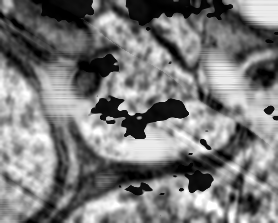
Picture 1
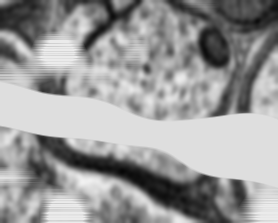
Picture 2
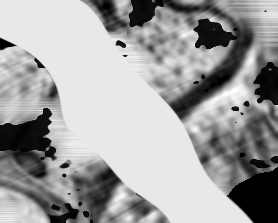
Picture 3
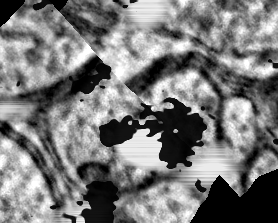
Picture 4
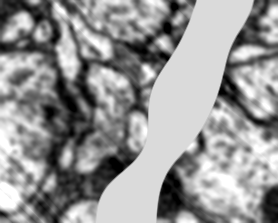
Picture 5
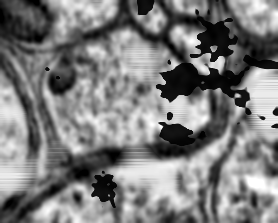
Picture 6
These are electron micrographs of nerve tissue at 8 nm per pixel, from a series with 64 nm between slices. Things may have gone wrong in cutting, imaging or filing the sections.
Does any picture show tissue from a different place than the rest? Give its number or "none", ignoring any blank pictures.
5

